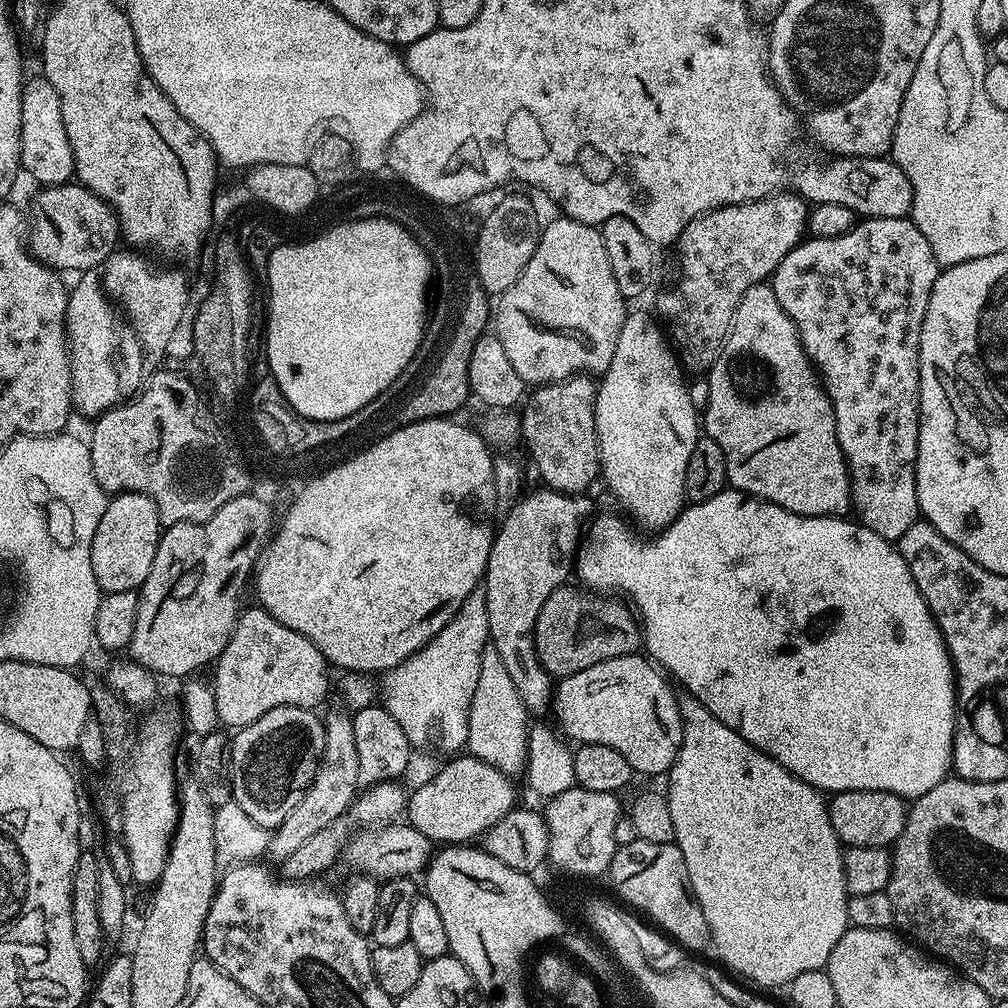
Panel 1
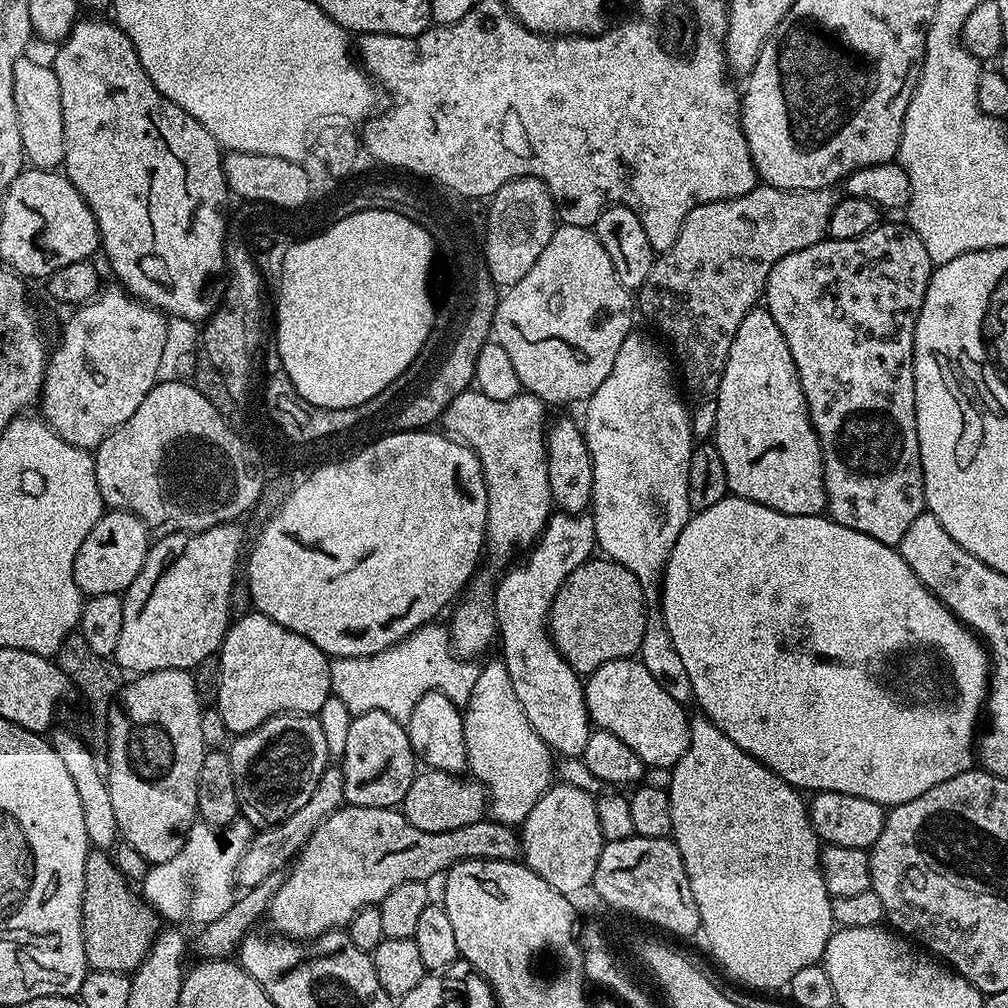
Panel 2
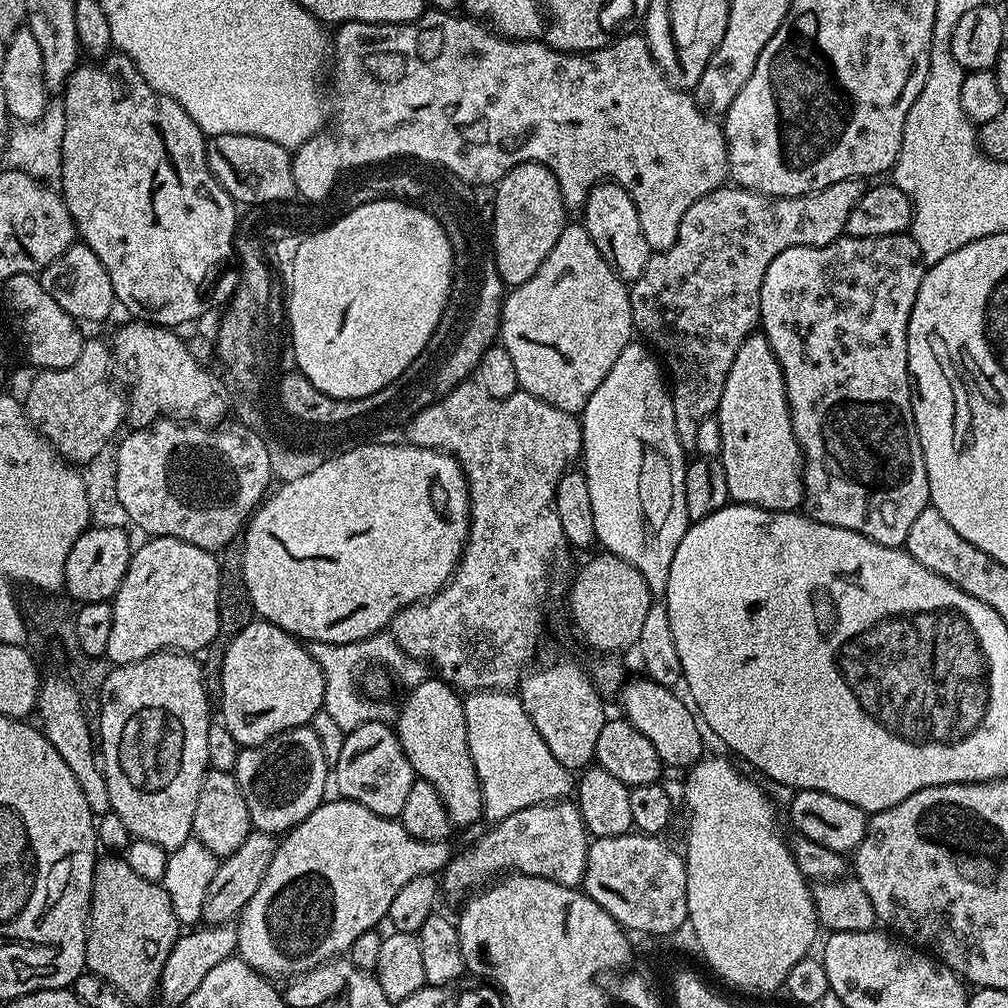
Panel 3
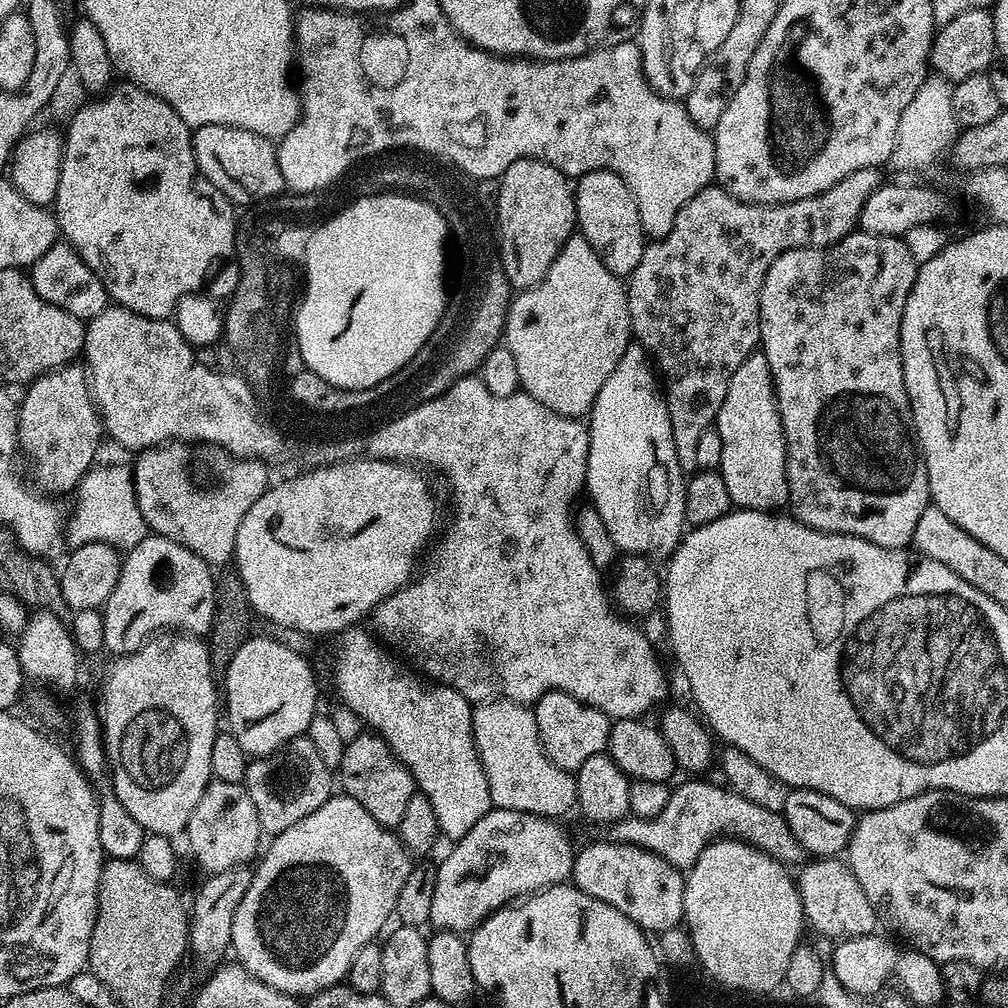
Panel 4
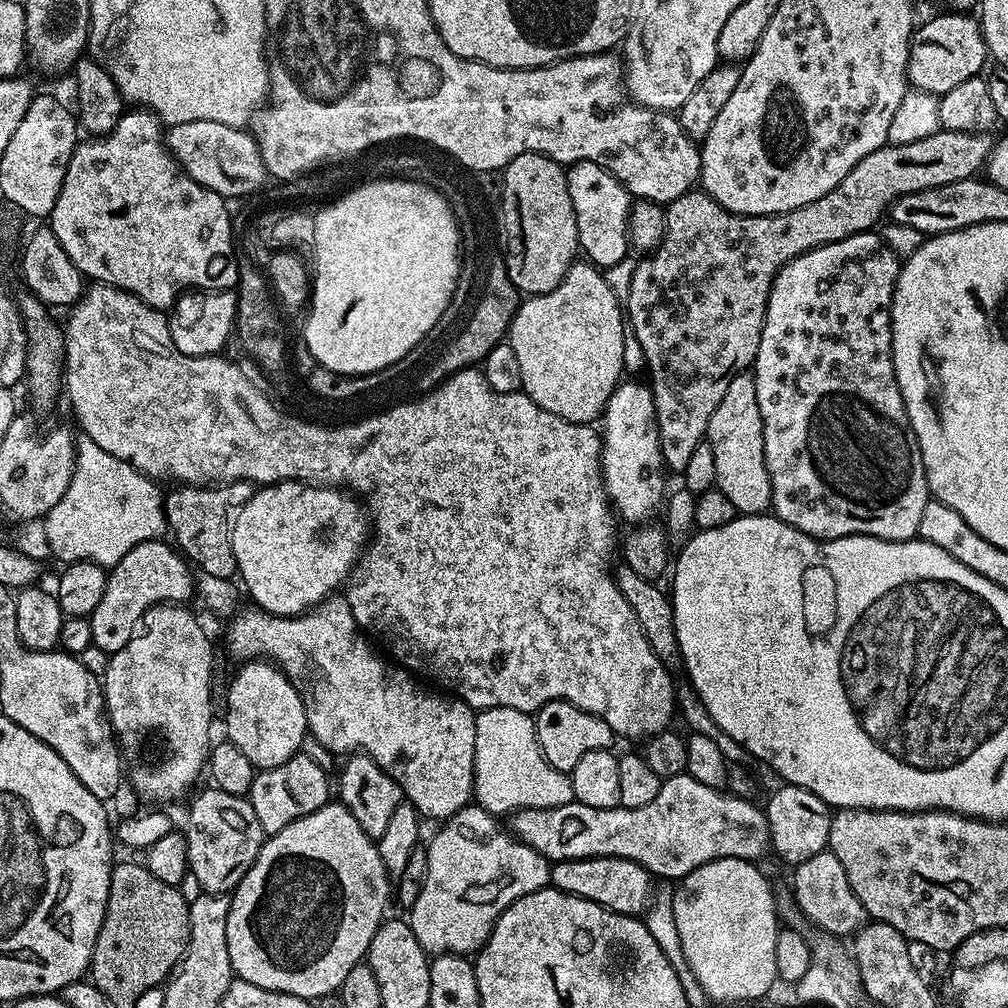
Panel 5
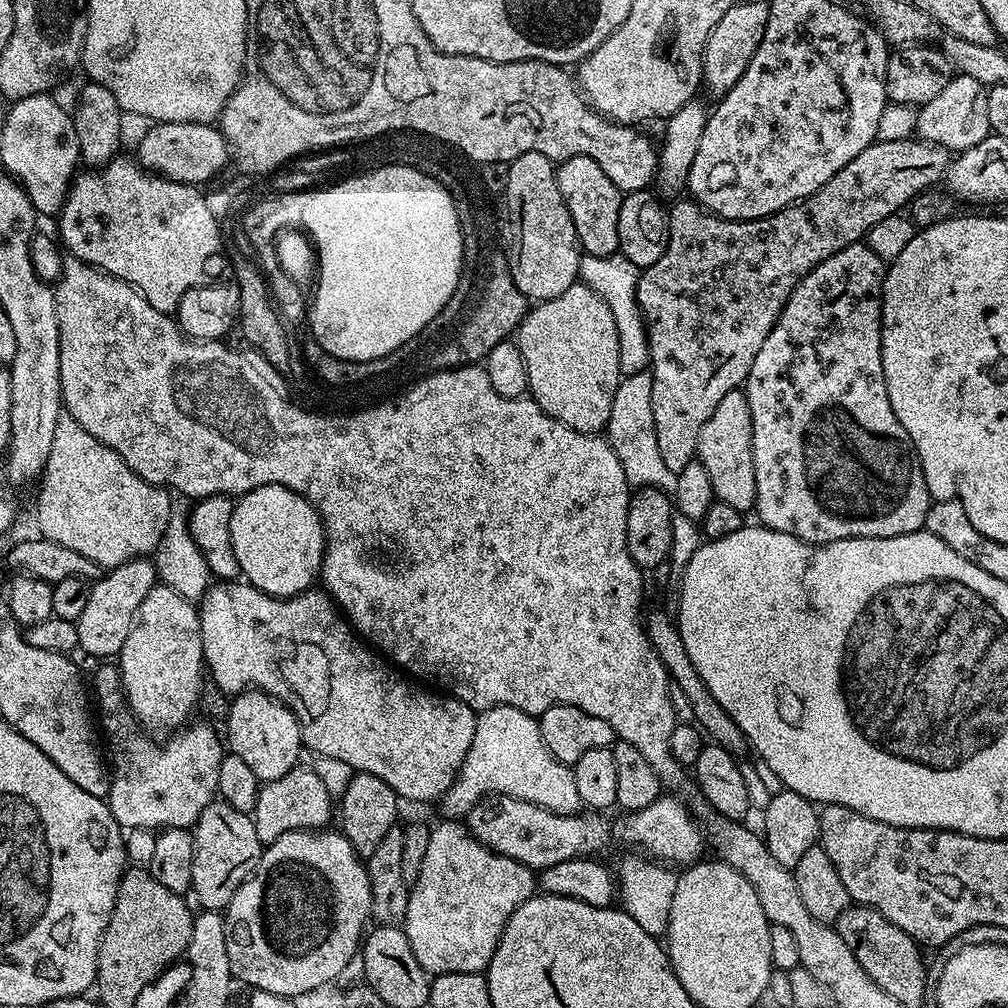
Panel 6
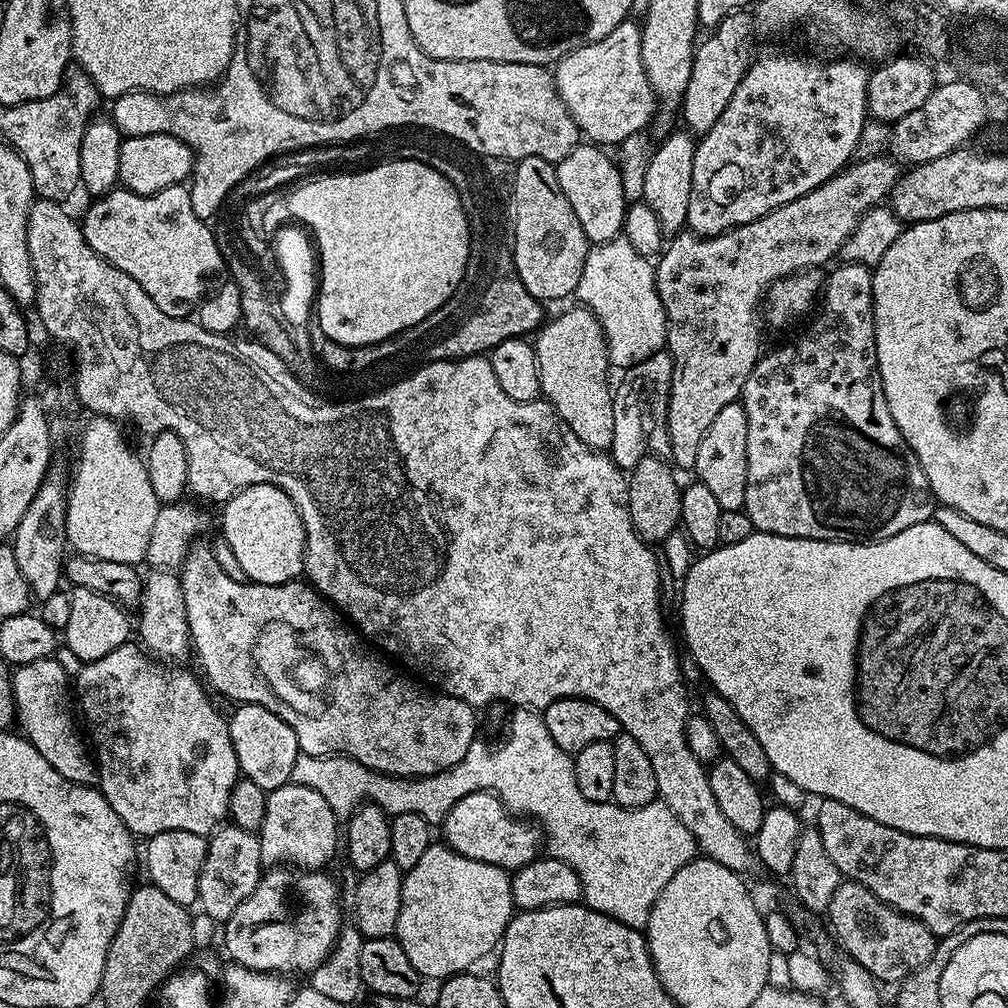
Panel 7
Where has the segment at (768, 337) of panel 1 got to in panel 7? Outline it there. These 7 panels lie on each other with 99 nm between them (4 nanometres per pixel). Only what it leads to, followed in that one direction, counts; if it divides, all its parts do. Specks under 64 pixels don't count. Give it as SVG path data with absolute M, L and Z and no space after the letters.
M743 403L726 406L714 422L710 422L706 434L702 434L702 443L698 445L698 458L694 469L695 479L714 493L721 512L741 511L746 502L746 410Z

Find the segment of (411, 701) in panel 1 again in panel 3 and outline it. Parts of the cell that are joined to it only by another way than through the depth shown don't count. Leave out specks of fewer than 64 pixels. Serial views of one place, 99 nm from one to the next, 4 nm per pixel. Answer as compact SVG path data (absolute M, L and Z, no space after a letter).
M386 630L372 635L367 640L359 640L356 643L309 641L306 647L311 657L318 662L319 669L322 670L324 682L323 711L330 714L330 718L333 718L345 734L353 732L358 726L364 725L366 721L393 721L398 714L397 709L394 706L392 708L386 703L386 700L371 700L359 690L358 672L356 676L356 670L360 662L377 664L391 671L397 670L396 674L399 680L406 685L406 688L416 687L428 676L425 663L408 656L398 646L397 640L393 638L392 634Z

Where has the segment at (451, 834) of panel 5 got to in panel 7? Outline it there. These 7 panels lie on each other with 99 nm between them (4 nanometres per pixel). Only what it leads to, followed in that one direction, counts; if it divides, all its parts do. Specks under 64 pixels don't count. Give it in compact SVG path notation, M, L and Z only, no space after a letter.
M433 842L420 861L404 873L402 910L398 910L395 939L399 940L402 950L406 950L406 958L410 958L414 970L418 970L425 981L443 982L449 976L475 969L475 964L487 952L495 953L513 915L512 878L505 869L486 862L474 862L474 858L462 858L462 854L447 844Z

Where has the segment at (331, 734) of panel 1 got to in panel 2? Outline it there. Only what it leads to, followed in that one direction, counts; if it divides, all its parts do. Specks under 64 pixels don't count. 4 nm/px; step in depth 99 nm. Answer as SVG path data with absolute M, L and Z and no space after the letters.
M335 767L325 768L314 794L310 794L310 798L306 801L306 806L302 806L302 810L290 814L290 818L286 818L280 824L274 824L253 835L250 846L246 846L246 854L242 854L236 867L236 883L241 889L247 890L258 886L258 882L270 878L270 874L280 872L304 847L306 841L314 834L314 830L318 830L322 821L330 818L330 814L345 807L344 774L339 767Z

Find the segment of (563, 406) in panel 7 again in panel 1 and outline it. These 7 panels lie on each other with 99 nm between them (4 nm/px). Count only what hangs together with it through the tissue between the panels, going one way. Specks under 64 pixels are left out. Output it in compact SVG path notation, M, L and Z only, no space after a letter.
M561 215L559 219L552 220L549 224L547 221L543 225L540 241L530 258L530 262L526 262L526 270L522 270L518 282L514 282L514 286L510 286L510 290L506 290L499 296L497 304L500 305L497 308L495 305L494 308L494 334L502 342L514 370L518 370L518 374L523 378L525 385L528 386L556 384L559 380L568 380L571 376L581 374L603 374L612 365L618 334L622 330L622 322L626 315L626 307L624 308L626 298L618 290L618 282L614 282L614 270L610 270L610 254L606 254L603 231L599 227L571 220L569 216Z

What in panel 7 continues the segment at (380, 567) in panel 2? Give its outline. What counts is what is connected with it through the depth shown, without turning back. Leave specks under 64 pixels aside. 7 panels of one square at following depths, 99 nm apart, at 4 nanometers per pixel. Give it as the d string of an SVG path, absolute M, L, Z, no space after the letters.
M255 484L235 492L229 500L223 501L224 513L220 516L222 539L230 542L230 550L238 557L242 570L246 570L249 581L271 586L285 584L297 579L304 570L304 523L292 499L278 486Z

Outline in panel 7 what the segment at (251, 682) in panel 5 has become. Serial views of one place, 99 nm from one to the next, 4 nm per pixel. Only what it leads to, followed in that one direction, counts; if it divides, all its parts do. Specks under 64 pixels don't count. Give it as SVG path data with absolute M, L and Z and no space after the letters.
M240 704L228 720L228 729L243 779L262 786L267 793L291 781L294 762L302 753L294 730L282 718L266 710L266 706Z

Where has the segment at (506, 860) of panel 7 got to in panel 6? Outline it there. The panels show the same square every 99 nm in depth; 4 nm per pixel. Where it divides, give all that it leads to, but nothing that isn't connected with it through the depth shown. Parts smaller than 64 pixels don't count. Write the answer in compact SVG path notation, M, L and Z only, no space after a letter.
M493 792L490 796L483 796L475 806L469 810L466 823L468 830L479 844L484 844L490 850L502 854L508 858L514 858L514 862L522 862L530 869L543 870L550 866L558 866L558 862L566 862L577 858L587 857L589 854L600 854L604 847L612 840L612 832L620 844L629 844L629 849L639 850L645 857L655 858L669 866L691 866L701 859L706 852L706 837L698 820L688 813L688 808L680 800L675 800L675 795L662 794L650 806L646 806L637 812L629 812L621 815L621 820L613 826L604 814L573 814L563 816L557 812L546 810L534 802L526 802L522 798L514 798L506 794Z

